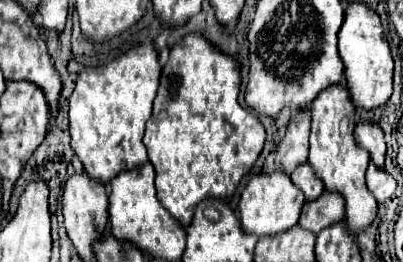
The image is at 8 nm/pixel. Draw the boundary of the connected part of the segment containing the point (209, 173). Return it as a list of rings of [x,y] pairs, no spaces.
[[[188,33],[170,49],[168,63],[162,69],[158,95],[154,99],[152,119],[146,123],[144,145],[148,149],[148,159],[156,169],[158,199],[184,227],[190,225],[194,207],[200,201],[208,197],[228,199],[264,147],[266,131],[258,121],[258,115],[246,111],[238,103],[240,83],[240,63],[234,57],[224,55],[218,47],[214,47],[198,33]]]

